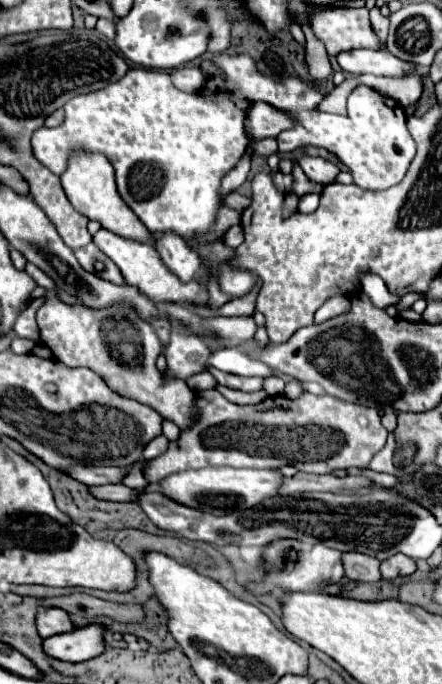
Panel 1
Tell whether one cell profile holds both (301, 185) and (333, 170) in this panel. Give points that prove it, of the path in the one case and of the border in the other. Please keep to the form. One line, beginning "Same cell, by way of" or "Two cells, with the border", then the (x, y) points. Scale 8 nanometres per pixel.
Two cells, with the border (298, 162), (301, 166), (301, 169), (304, 171), (305, 175), (307, 175), (307, 177), (312, 182), (324, 186)

